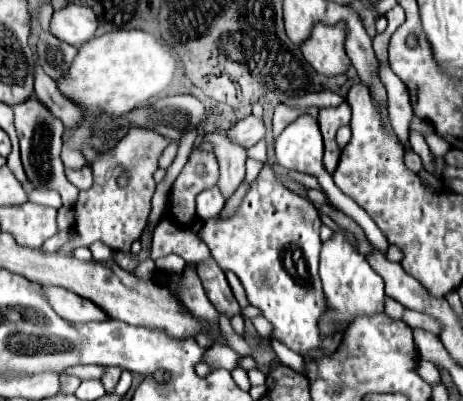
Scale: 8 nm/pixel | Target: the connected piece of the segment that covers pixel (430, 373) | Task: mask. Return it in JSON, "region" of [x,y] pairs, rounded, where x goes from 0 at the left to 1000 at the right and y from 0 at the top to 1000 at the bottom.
{"region":[[[905,898],[901,928],[905,928],[905,938],[909,938],[918,953],[927,953],[927,958],[940,958],[940,953],[952,948],[946,920],[927,900]]]}

